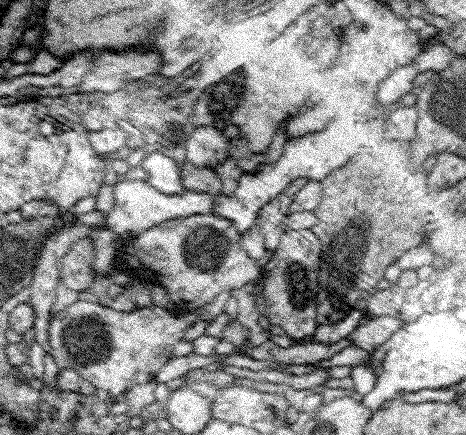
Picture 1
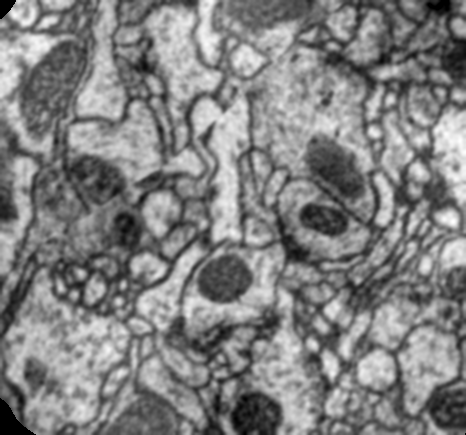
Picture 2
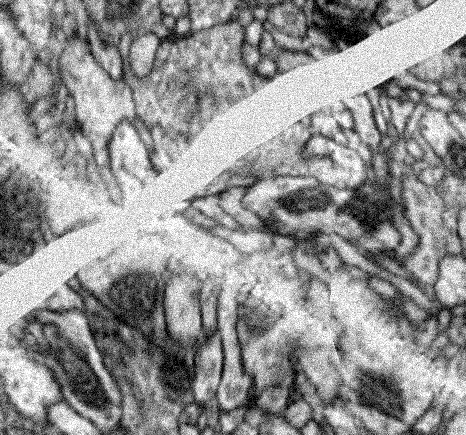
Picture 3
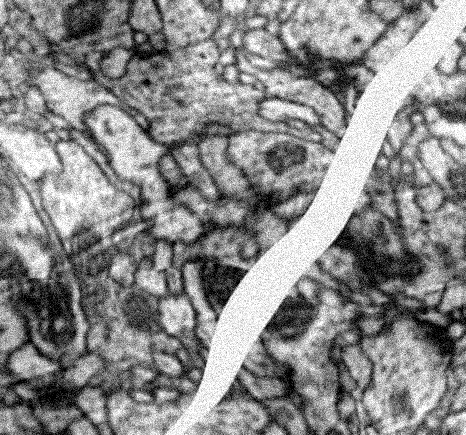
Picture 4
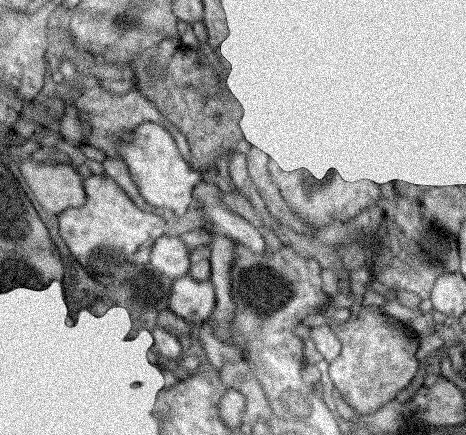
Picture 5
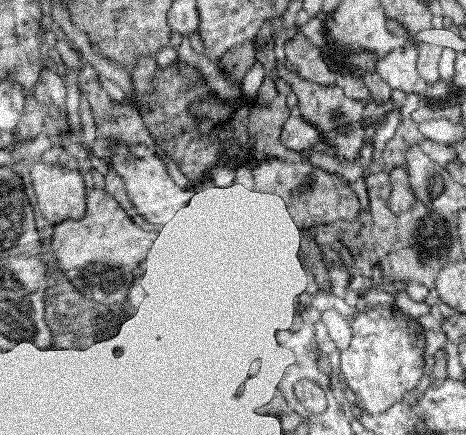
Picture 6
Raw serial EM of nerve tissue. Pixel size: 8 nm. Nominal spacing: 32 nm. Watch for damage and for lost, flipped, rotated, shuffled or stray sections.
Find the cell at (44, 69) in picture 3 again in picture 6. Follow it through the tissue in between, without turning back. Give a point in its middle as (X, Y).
(34, 113)

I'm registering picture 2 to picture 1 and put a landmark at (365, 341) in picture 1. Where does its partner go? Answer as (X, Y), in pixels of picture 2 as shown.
(413, 197)

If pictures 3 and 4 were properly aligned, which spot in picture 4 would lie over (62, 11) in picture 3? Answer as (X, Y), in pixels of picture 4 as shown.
(15, 33)

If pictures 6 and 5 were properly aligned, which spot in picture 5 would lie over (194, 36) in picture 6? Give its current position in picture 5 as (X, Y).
(197, 24)

